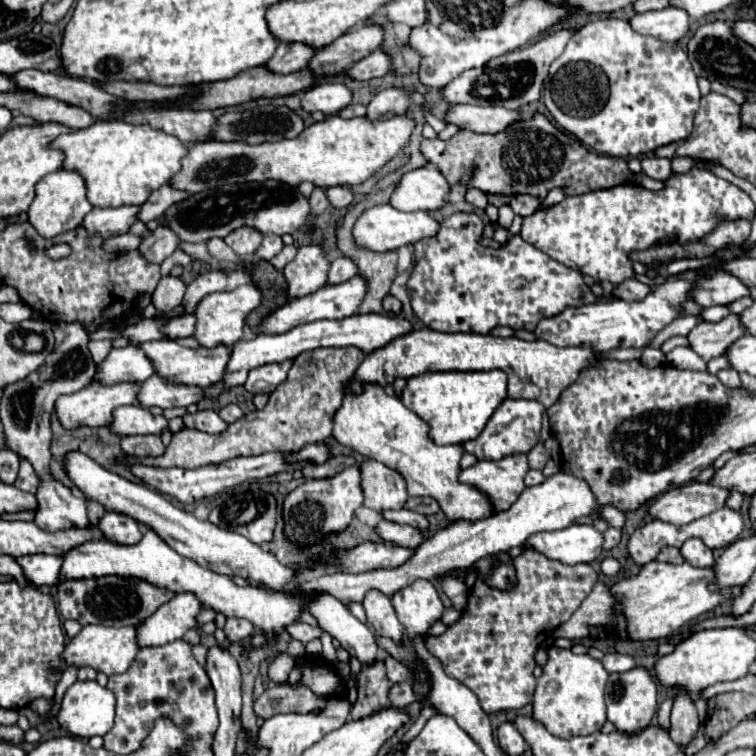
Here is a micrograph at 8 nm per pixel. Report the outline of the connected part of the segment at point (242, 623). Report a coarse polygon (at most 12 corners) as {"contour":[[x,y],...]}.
{"contour":[[226,618],[224,632],[230,640],[242,642],[254,632],[244,618]]}

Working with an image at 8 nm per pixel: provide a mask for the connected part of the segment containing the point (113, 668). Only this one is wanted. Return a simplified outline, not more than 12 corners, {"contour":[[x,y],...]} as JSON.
{"contour":[[88,624],[64,660],[108,676],[136,660],[140,626]]}

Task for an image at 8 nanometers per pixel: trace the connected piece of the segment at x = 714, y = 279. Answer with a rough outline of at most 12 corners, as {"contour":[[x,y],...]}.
{"contour":[[732,274],[700,278],[690,296],[702,308],[748,296]]}

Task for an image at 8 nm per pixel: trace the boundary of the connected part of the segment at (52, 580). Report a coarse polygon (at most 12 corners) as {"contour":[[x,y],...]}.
{"contour":[[32,554],[16,560],[28,582],[54,586],[64,562],[60,556]]}

